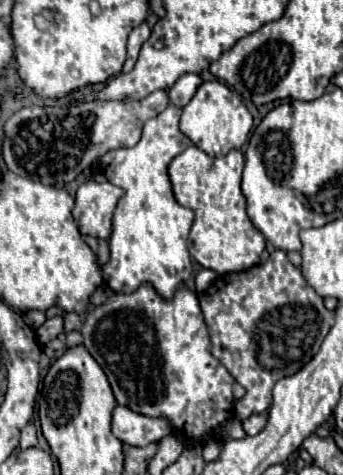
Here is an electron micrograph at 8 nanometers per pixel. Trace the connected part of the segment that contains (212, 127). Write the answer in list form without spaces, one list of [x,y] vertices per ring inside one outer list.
[[[218,80],[204,82],[194,98],[184,106],[182,118],[180,118],[180,130],[206,154],[214,156],[226,156],[234,148],[242,148],[242,144],[248,140],[248,134],[254,126],[252,114],[246,110],[242,100],[234,96],[234,92],[228,90]]]

